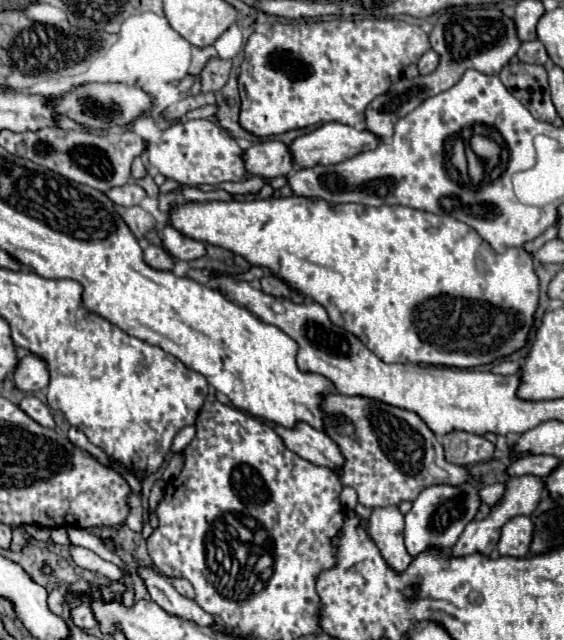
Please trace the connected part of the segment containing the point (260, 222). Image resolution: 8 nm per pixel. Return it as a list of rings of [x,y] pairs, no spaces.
[[[288,196],[288,198],[242,200],[242,202],[230,200],[230,202],[172,204],[170,214],[168,214],[168,222],[180,234],[184,234],[188,238],[196,238],[196,240],[206,242],[206,244],[214,244],[214,246],[232,250],[234,254],[240,254],[242,258],[246,258],[250,264],[272,270],[272,274],[278,278],[280,278],[280,268],[282,268],[282,280],[290,288],[294,288],[294,290],[298,288],[300,294],[322,304],[326,308],[330,320],[336,326],[352,332],[354,336],[360,336],[362,344],[368,350],[376,352],[376,356],[380,356],[380,360],[384,360],[388,364],[392,364],[392,362],[416,364],[418,362],[418,364],[434,364],[434,366],[442,364],[442,366],[454,366],[454,368],[474,368],[474,366],[490,364],[490,362],[494,362],[494,358],[498,358],[498,360],[506,358],[524,346],[526,336],[528,336],[530,326],[532,326],[532,320],[534,320],[536,306],[538,306],[540,286],[538,286],[538,276],[534,274],[534,268],[532,268],[532,256],[528,252],[524,252],[522,248],[508,248],[508,252],[496,254],[472,228],[468,228],[464,222],[460,222],[448,214],[436,216],[436,214],[406,208],[406,206],[370,208],[364,204],[328,204],[326,200],[312,200],[306,196]]]

